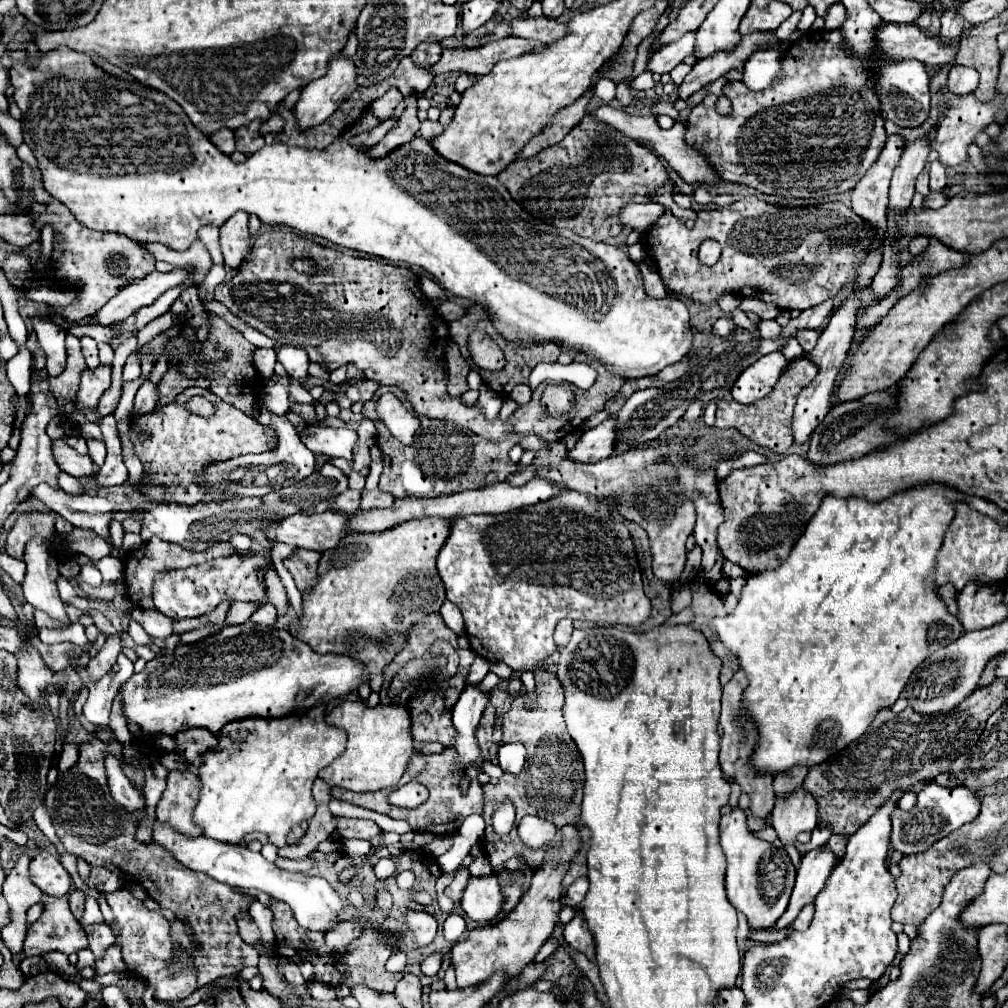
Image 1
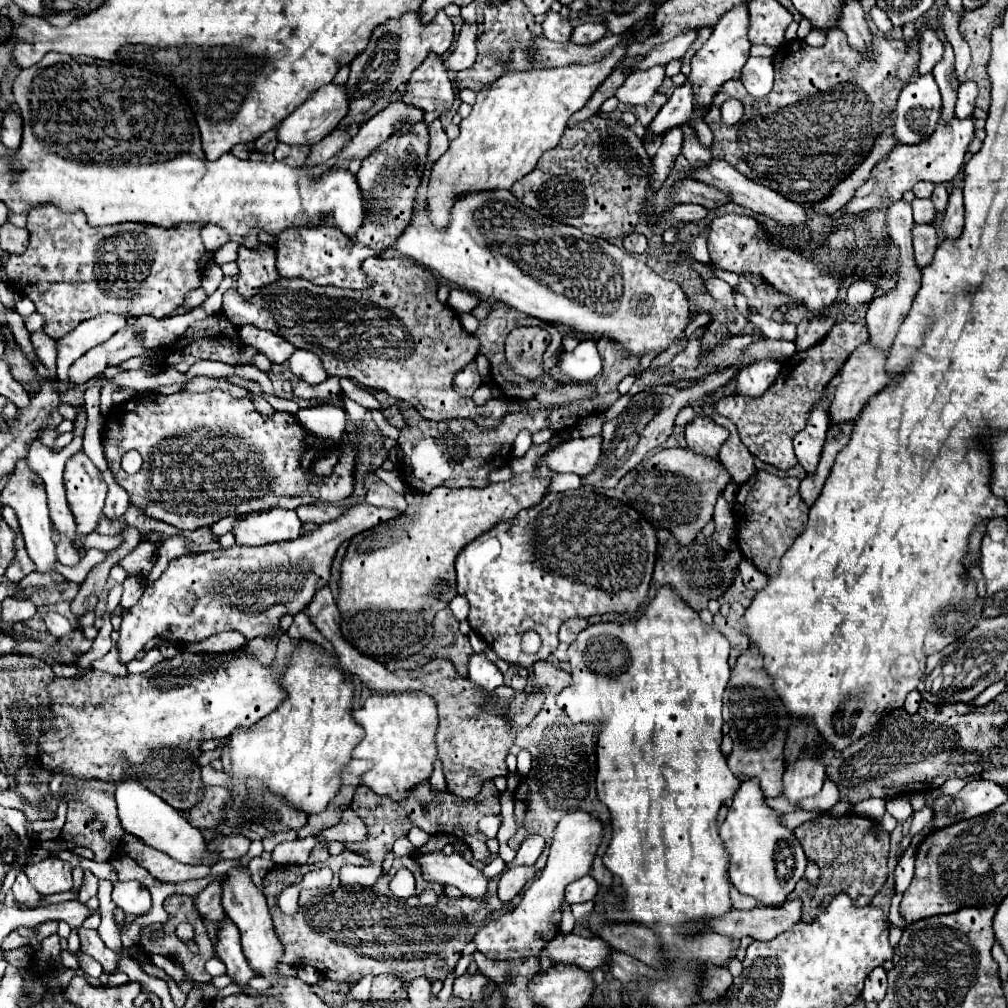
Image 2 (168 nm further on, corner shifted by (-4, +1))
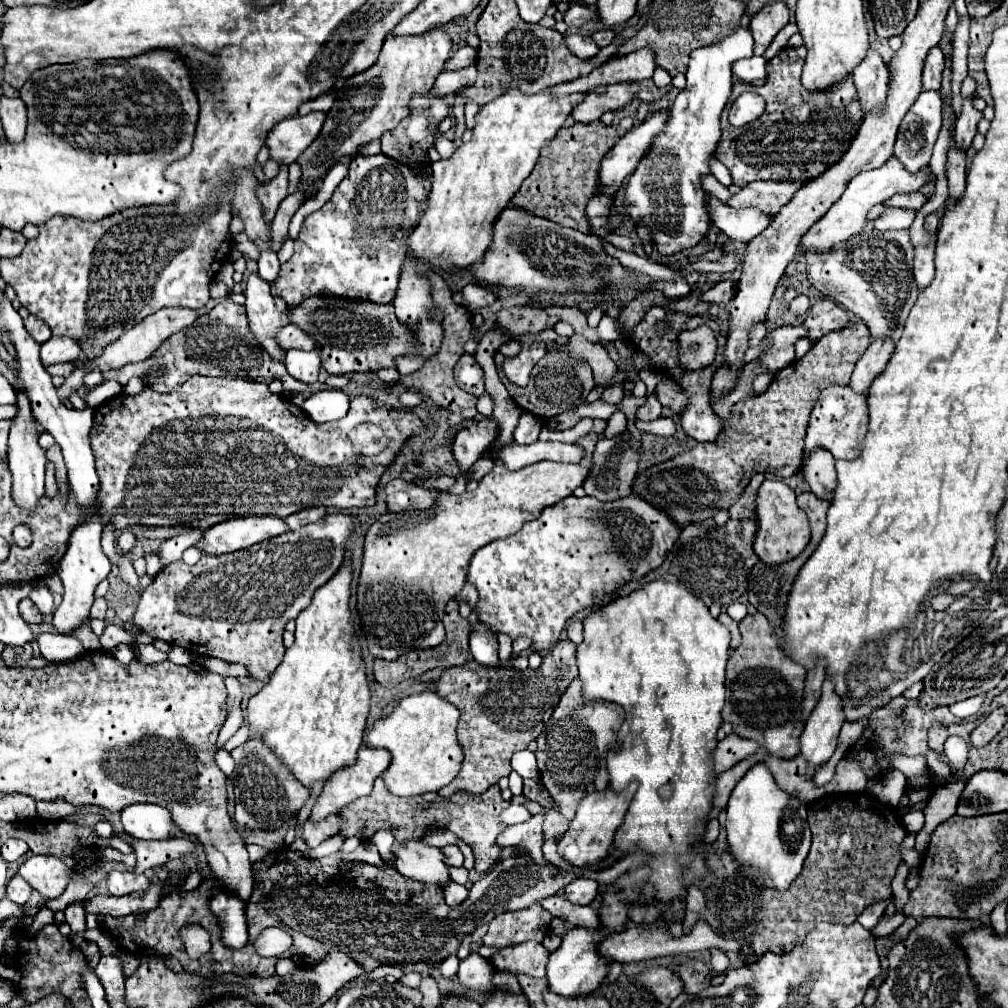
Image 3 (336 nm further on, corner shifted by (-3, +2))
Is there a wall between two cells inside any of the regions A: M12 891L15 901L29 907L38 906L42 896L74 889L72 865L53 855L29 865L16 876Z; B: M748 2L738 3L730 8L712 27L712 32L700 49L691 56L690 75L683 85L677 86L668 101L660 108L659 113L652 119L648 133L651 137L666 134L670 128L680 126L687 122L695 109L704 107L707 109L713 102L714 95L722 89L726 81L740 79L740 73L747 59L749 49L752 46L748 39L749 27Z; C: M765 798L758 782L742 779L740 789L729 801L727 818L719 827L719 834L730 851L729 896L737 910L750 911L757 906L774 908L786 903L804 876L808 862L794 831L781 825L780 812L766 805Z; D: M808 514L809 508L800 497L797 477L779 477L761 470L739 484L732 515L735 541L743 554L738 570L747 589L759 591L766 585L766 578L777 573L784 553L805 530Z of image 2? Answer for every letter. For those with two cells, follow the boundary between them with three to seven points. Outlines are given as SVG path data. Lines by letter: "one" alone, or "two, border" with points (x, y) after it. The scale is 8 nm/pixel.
A: two, border (24, 871), (30, 884), (42, 895)
B: two, border (687, 80), (692, 83), (695, 92), (695, 108)
C: two, border (730, 881), (740, 892), (750, 896), (759, 905)
D: two, border (743, 558), (748, 559), (759, 570), (768, 575)

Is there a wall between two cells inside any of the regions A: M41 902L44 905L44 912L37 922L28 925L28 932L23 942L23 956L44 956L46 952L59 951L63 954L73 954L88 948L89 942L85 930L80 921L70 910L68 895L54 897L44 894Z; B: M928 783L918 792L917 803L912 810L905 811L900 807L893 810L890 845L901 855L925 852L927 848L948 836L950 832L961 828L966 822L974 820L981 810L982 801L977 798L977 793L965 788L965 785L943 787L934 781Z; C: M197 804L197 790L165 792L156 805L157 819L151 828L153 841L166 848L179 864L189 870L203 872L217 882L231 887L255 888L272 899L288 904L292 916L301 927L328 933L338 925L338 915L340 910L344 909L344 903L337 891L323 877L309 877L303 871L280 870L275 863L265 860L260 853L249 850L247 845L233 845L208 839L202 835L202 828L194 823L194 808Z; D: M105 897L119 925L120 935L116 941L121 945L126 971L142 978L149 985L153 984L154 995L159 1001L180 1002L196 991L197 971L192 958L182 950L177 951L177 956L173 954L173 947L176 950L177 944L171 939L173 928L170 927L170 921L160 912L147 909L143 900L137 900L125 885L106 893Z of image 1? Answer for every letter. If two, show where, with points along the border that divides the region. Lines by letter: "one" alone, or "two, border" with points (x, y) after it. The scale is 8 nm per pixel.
A: one
B: one
C: two, border (157, 819), (170, 824), (176, 830), (185, 834), (201, 835)
D: one

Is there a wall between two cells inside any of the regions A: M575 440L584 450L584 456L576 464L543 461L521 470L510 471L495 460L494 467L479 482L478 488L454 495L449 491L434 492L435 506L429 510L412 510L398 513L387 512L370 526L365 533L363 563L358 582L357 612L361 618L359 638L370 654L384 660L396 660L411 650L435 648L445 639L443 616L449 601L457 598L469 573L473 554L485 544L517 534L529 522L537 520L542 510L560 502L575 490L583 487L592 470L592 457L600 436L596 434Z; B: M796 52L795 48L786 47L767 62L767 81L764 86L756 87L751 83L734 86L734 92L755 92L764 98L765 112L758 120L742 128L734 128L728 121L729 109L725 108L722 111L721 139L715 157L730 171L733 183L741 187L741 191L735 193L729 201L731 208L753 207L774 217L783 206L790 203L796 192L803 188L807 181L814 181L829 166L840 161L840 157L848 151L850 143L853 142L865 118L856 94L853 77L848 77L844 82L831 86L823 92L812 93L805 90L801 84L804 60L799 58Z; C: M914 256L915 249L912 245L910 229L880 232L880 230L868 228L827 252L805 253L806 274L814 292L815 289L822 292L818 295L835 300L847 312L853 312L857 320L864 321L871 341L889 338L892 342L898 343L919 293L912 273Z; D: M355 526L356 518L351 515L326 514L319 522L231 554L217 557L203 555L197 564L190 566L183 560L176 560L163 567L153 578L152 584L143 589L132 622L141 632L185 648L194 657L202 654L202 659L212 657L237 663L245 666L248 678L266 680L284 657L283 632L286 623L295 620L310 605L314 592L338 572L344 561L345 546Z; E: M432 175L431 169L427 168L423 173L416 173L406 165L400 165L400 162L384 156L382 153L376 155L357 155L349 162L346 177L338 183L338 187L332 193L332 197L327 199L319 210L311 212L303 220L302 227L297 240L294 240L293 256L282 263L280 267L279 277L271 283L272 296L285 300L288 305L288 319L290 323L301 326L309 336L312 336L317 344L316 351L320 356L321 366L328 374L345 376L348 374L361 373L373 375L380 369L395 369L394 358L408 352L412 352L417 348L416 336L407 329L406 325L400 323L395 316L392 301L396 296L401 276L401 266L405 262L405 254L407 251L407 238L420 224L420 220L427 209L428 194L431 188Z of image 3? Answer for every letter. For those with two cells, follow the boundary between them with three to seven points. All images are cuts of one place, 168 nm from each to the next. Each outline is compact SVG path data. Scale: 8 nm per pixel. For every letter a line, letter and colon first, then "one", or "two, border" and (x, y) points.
A: one
B: two, border (806, 181), (801, 179), (756, 180), (741, 187)
C: one
D: one
E: two, border (390, 303), (377, 304), (358, 299), (312, 295), (298, 305), (289, 307)

